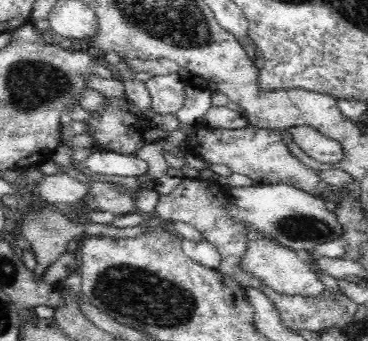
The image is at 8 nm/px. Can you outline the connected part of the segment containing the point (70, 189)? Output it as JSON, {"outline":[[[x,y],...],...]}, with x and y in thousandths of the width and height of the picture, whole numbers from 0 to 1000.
{"outline":[[[177,507],[122,516],[98,548],[111,584],[144,601],[204,595],[239,563],[239,548],[228,537]]]}

